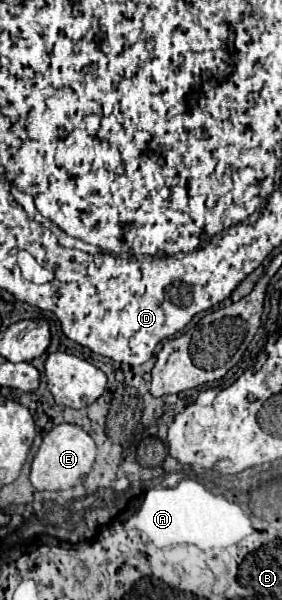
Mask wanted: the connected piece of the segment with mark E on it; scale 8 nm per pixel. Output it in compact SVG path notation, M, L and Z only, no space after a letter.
M61 423L57 427L53 427L43 437L43 443L41 443L37 455L33 457L33 463L31 463L31 483L33 483L33 487L49 489L49 491L75 487L91 471L91 467L95 463L95 451L97 451L95 441L79 425Z

